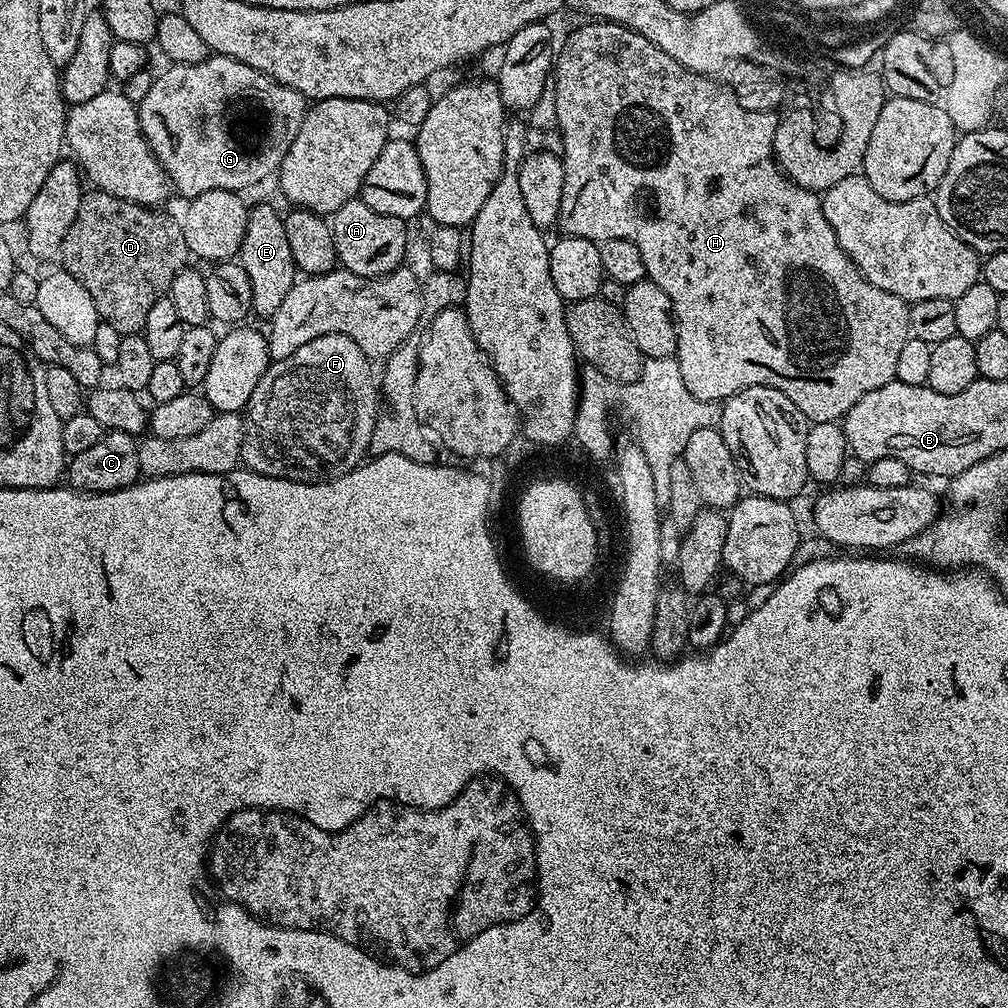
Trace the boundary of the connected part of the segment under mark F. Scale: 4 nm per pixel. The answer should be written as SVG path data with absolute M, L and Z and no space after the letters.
M326 334L322 338L314 338L314 342L306 342L306 346L298 346L290 358L272 360L268 365L266 374L254 386L254 394L250 394L250 402L244 417L244 441L240 451L240 464L249 472L257 472L263 476L281 476L294 482L306 482L307 484L323 484L326 480L333 480L350 470L354 470L364 459L372 442L372 431L376 425L378 409L378 384L372 381L373 361L361 350L358 342L346 338L342 334Z

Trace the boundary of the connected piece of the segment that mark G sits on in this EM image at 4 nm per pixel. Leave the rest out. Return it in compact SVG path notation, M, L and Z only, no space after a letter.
M210 54L197 64L169 63L167 67L168 69L161 76L157 75L153 79L150 94L146 94L146 98L142 98L138 111L142 134L146 138L148 145L152 147L152 153L158 158L160 165L164 167L164 173L168 175L171 187L175 191L177 188L184 195L184 198L201 196L210 190L222 190L223 192L240 194L245 191L243 188L252 188L255 184L262 183L267 176L275 177L282 158L286 158L286 154L290 150L290 142L294 142L294 138L298 138L298 130L302 130L304 116L309 110L309 101L304 99L303 94L290 86L282 86L276 80L271 80L266 74L254 70L254 66L246 66L246 62L238 62L229 56Z

